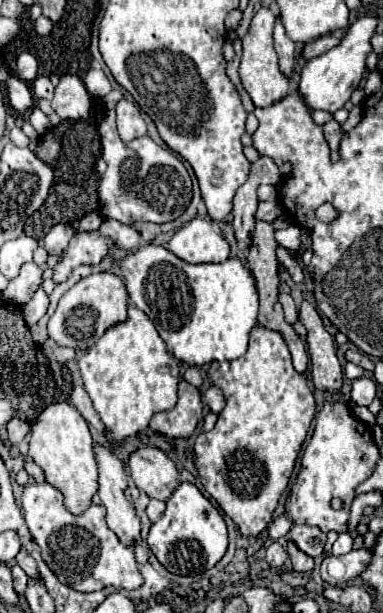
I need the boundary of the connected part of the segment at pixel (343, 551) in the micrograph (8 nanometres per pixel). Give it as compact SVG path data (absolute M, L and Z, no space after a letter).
M341 533L333 543L333 555L347 555L353 549L353 539L349 533Z

